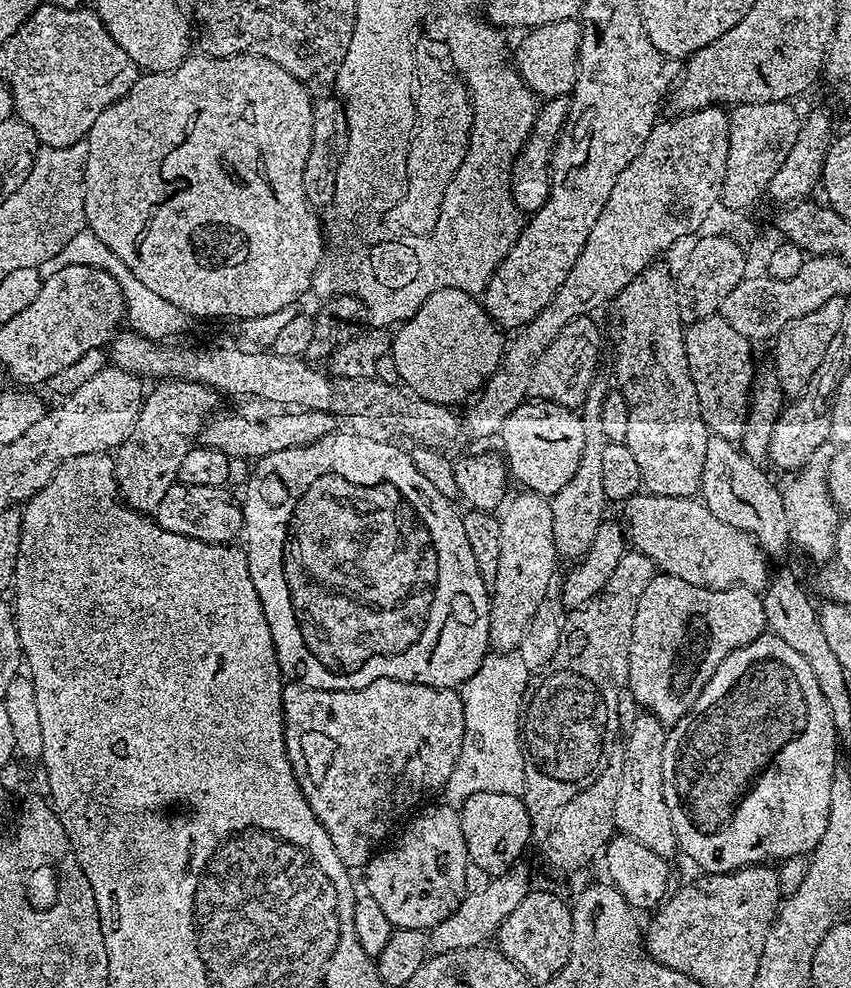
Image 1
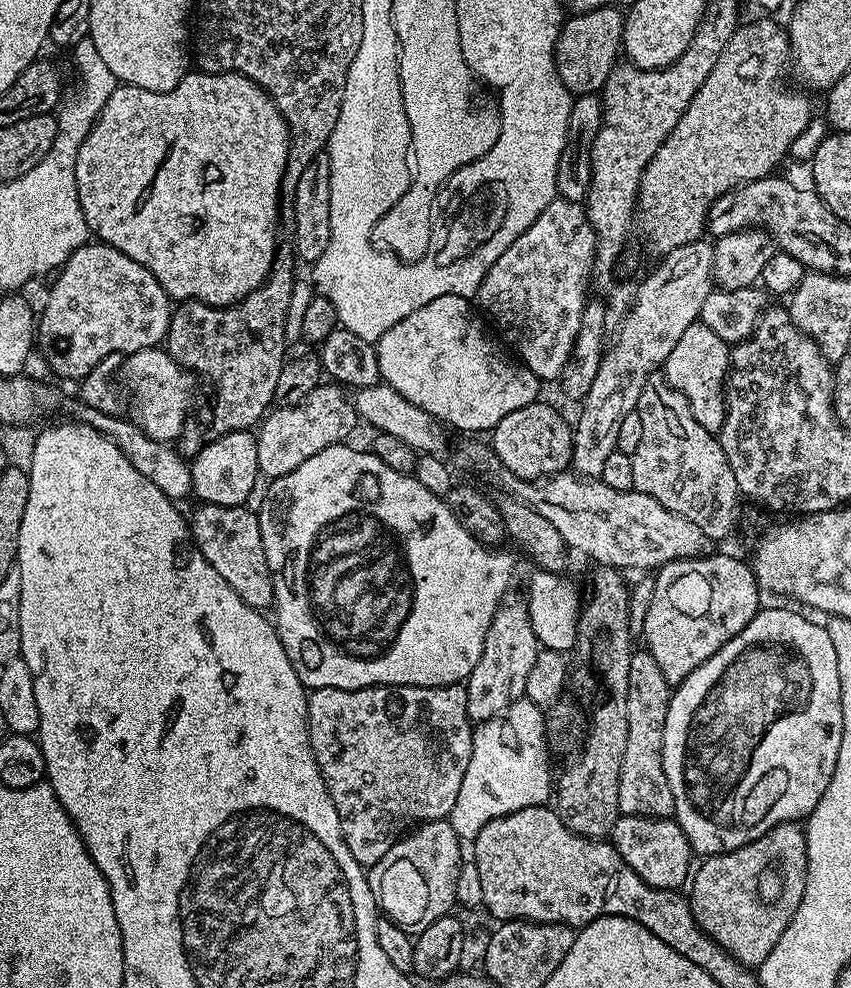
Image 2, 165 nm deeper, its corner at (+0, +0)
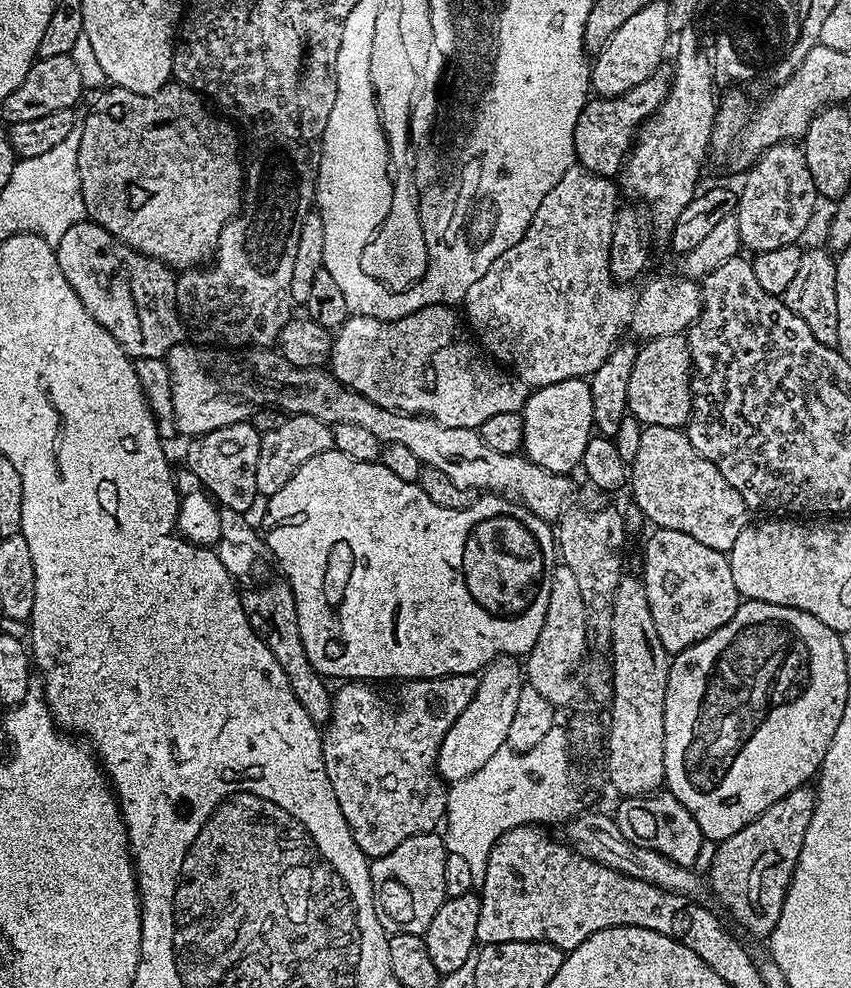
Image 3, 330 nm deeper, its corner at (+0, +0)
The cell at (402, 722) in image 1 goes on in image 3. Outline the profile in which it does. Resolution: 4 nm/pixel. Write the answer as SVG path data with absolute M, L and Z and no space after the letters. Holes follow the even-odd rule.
M475 675L443 676L433 680L409 680L399 685L396 700L387 704L373 685L368 682L344 682L335 689L332 713L322 728L322 754L326 762L326 774L330 774L330 786L334 786L334 798L342 806L342 818L350 826L358 850L369 858L379 858L398 850L406 838L418 834L436 832L448 811L448 788L436 770L438 750L446 730L458 722L458 714L470 706L474 690L478 690Z

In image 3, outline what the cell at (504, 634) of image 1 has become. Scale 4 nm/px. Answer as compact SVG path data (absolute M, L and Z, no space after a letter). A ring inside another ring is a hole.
M497 656L484 667L478 676L478 690L474 690L474 698L470 698L470 706L458 714L458 722L454 722L454 726L446 730L446 738L442 738L436 759L436 770L441 780L471 781L472 775L482 770L482 766L486 766L486 762L507 745L510 722L518 706L518 694L525 686L526 676L517 657Z

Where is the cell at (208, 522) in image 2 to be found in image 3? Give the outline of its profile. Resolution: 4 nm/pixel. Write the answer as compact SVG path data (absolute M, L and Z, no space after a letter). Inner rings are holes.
M287 582L279 583L268 584L265 588L253 587L248 590L253 592L245 591L240 601L250 626L256 631L258 638L266 642L270 654L278 658L278 666L282 666L282 671L290 682L290 690L294 690L294 698L302 702L302 710L310 714L317 726L323 726L332 713L333 693L330 688L328 692L329 685L325 677L317 674L314 666L310 666L310 658L306 658L306 646L302 646L302 630L298 630L298 606L294 602L292 587Z

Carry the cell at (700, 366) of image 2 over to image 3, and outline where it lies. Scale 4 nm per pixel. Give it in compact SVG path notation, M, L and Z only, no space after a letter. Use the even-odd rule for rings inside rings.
M683 335L659 336L643 341L636 349L634 370L630 370L628 411L644 426L670 426L683 429L692 413L692 359L687 339Z

